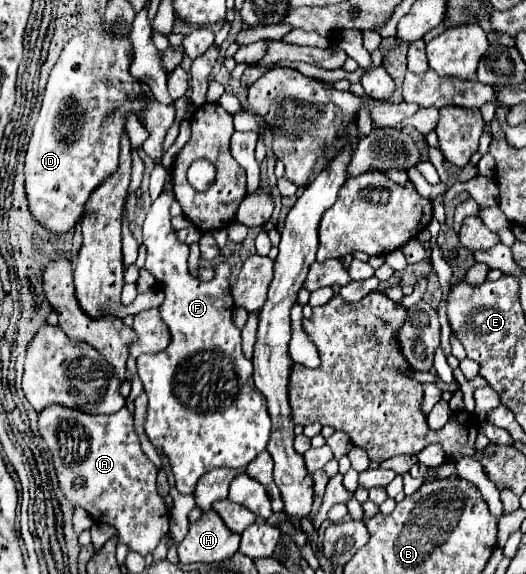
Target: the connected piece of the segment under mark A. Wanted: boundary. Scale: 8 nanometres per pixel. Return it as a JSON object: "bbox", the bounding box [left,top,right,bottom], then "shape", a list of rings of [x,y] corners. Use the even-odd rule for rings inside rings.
{"bbox":[38,405,168,557],"shape":[[[50,405],[40,413],[38,431],[52,453],[56,477],[64,497],[72,505],[86,509],[96,523],[112,525],[118,531],[118,541],[128,545],[130,551],[136,551],[142,557],[154,553],[160,539],[168,533],[168,507],[164,505],[164,499],[158,495],[158,469],[140,449],[140,441],[134,431],[134,415],[126,407],[112,415],[88,415],[62,405]],[[78,477],[84,481],[82,487],[76,487]]]}

